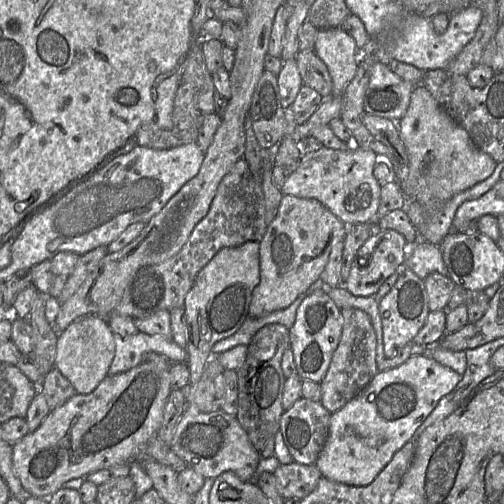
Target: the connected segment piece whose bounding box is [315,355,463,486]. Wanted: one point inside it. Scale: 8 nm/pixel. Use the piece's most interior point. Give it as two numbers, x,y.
364,435

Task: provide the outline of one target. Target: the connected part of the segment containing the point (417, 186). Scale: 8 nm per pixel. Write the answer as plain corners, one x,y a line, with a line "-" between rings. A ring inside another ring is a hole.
421,84
412,92
408,109
398,123
408,154
409,182
422,206
443,203
487,179
498,163
478,149
467,131
456,123

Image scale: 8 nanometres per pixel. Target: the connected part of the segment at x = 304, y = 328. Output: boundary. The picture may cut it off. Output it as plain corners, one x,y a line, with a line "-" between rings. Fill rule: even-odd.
324,288
307,296
297,309
296,320
290,329
290,347
294,354
298,376
302,380
320,383
324,378
333,353
342,335
341,309

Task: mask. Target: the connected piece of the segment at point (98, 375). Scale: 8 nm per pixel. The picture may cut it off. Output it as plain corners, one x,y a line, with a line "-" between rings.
77,317
58,334
54,368
71,383
76,394
88,394
107,376
115,351
107,319

